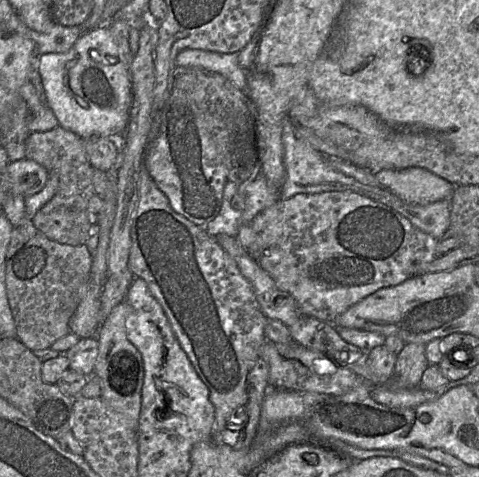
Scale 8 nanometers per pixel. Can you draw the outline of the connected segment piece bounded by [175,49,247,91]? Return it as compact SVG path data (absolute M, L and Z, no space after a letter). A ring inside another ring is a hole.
M184 49L175 57L175 65L196 67L221 74L236 88L245 91L246 76L239 65L238 53L219 53L201 49Z

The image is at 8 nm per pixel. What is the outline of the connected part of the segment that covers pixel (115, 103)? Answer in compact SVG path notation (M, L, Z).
M95 28L83 33L66 53L47 53L39 58L38 72L46 96L47 106L52 110L59 126L84 139L101 135L116 143L120 149L127 130L132 104L131 67L121 59L118 46L108 28Z

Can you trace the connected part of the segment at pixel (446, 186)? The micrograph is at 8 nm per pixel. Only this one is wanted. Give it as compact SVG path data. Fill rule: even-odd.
M420 167L387 169L375 173L380 185L401 200L425 205L441 200L450 200L455 188L448 181Z

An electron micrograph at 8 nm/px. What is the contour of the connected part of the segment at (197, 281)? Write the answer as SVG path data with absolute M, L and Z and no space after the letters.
M144 159L140 164L138 190L139 198L131 227L129 269L134 277L146 282L150 293L161 305L181 348L209 390L209 400L215 409L211 440L234 450L245 448L259 430L262 403L269 390L269 368L261 355L266 341L267 317L234 259L219 245L216 237L172 209L167 197L147 171Z

